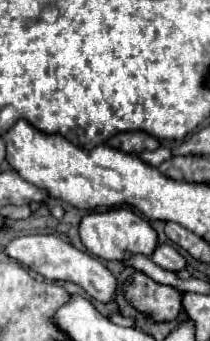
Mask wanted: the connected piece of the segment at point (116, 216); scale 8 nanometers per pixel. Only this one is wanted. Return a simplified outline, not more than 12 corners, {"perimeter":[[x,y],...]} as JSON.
{"perimeter":[[129,208],[85,214],[79,236],[103,260],[149,256],[157,232]]}

